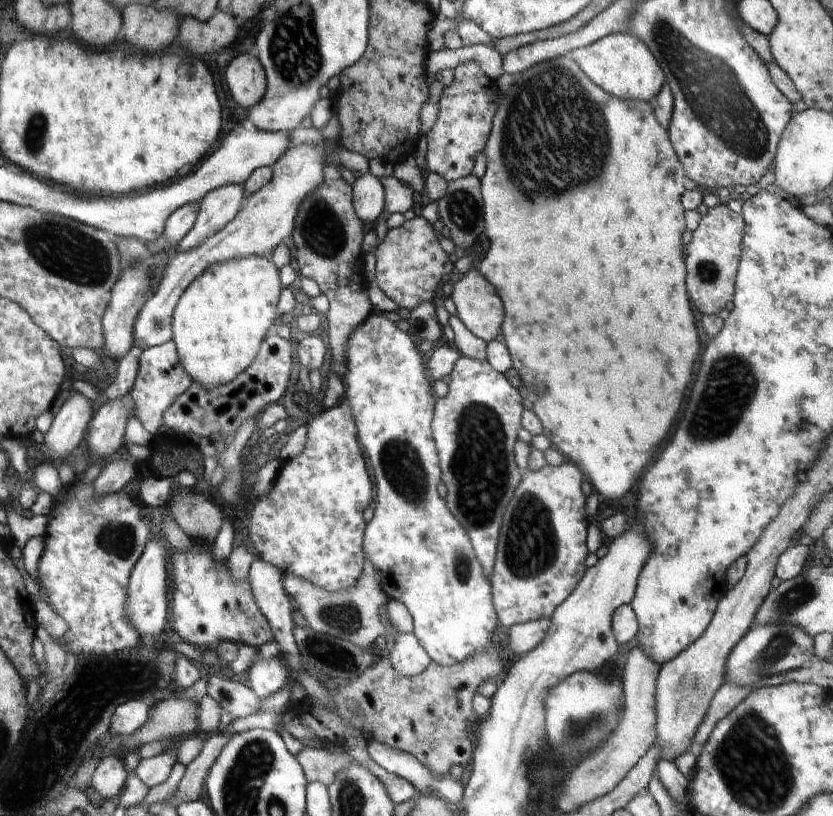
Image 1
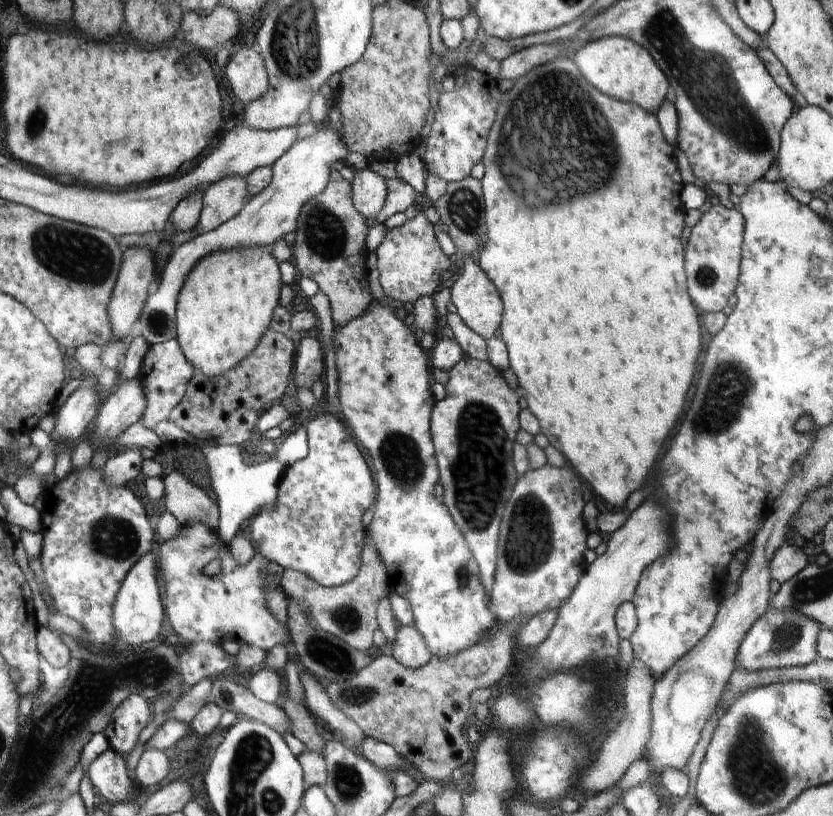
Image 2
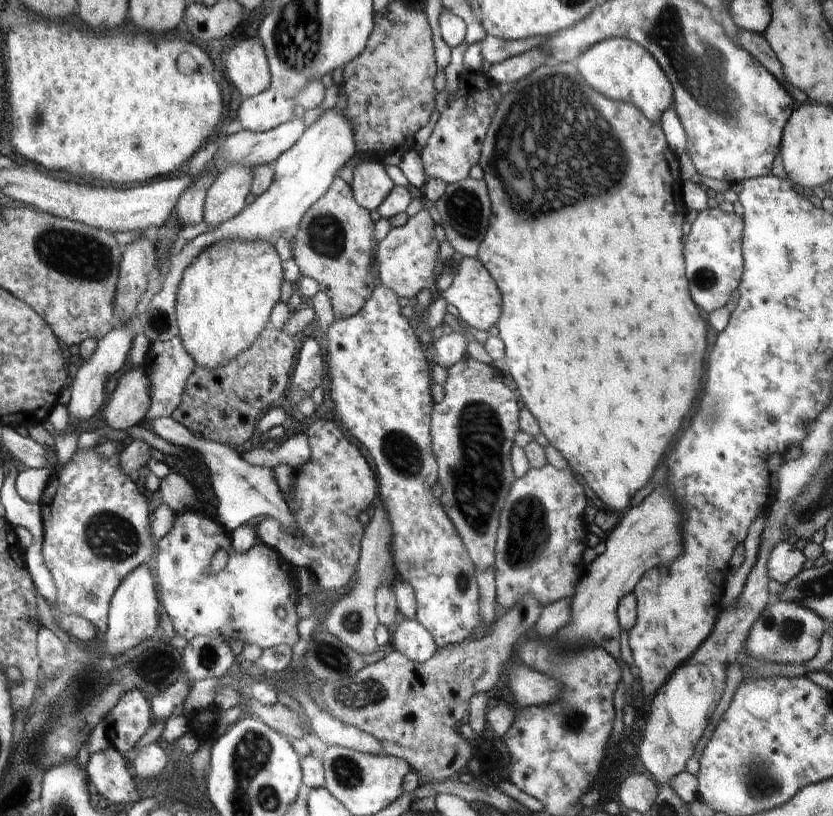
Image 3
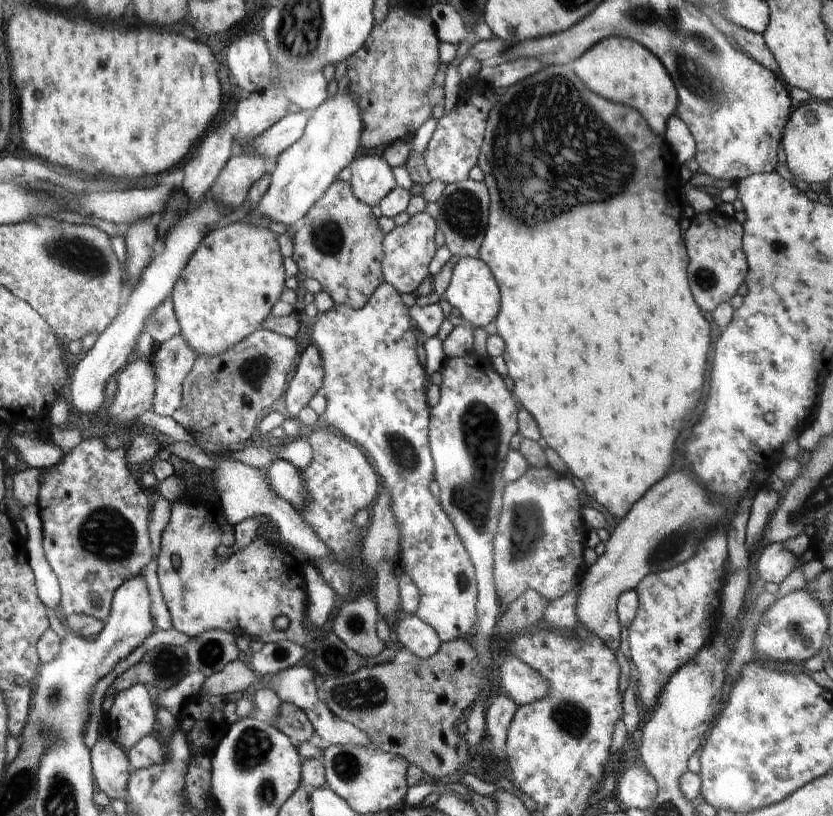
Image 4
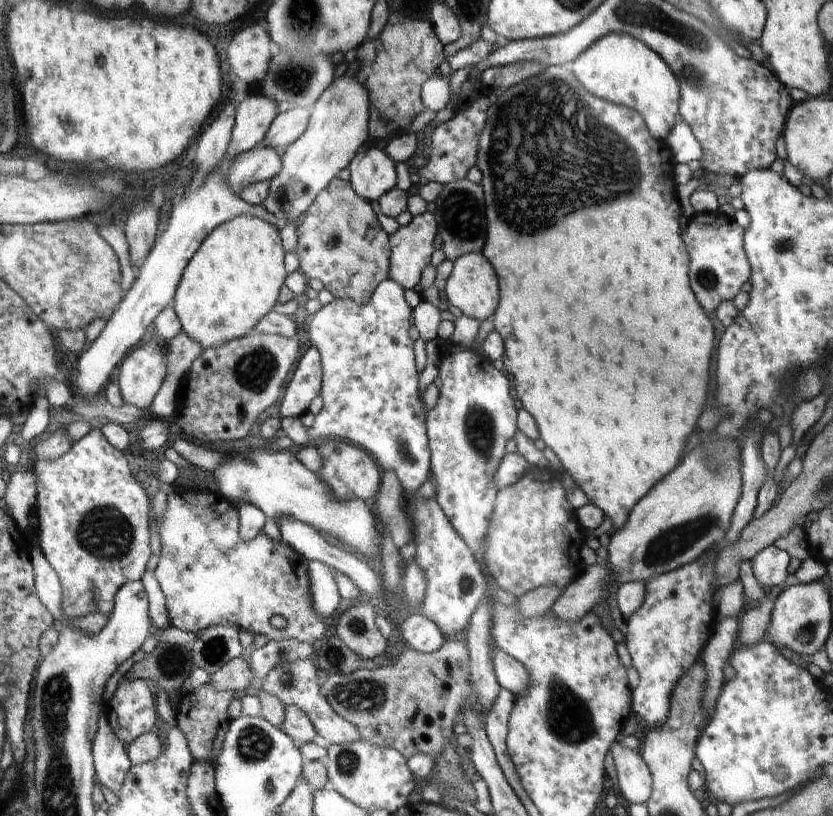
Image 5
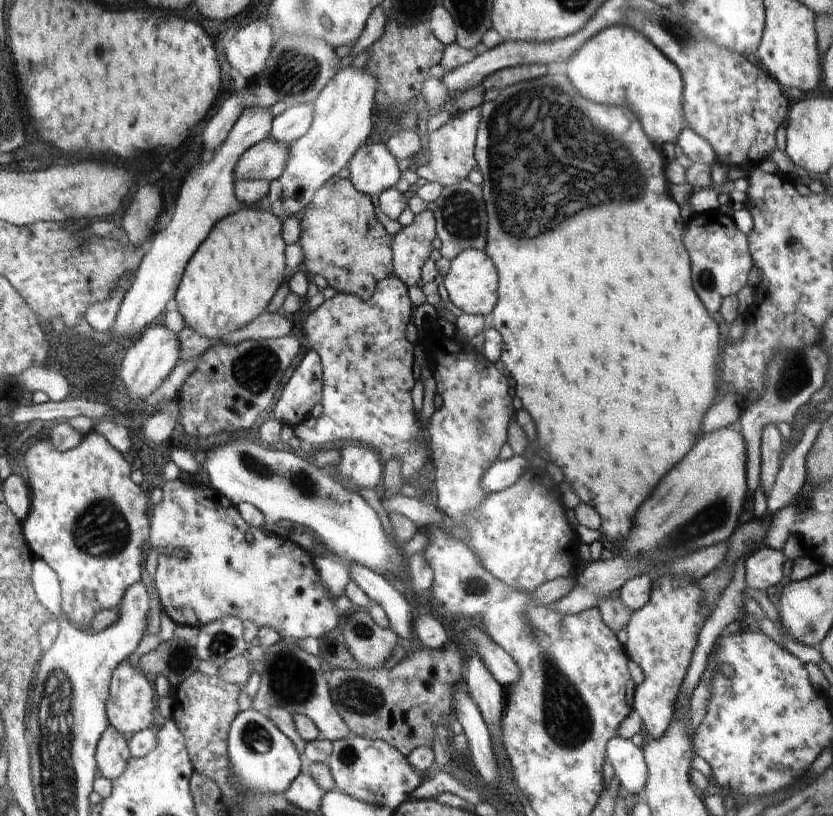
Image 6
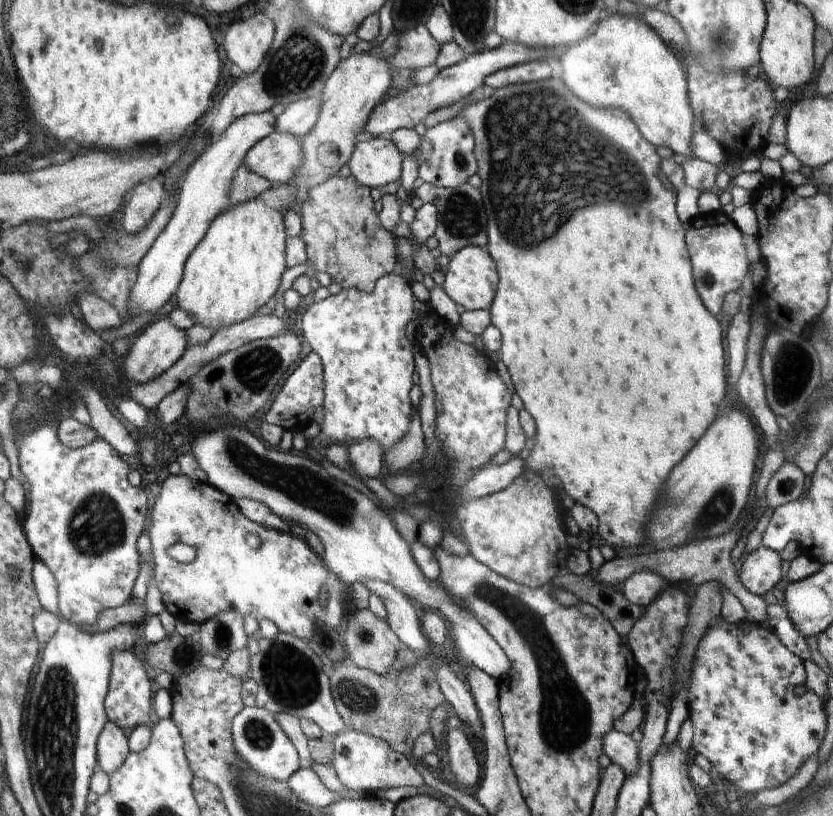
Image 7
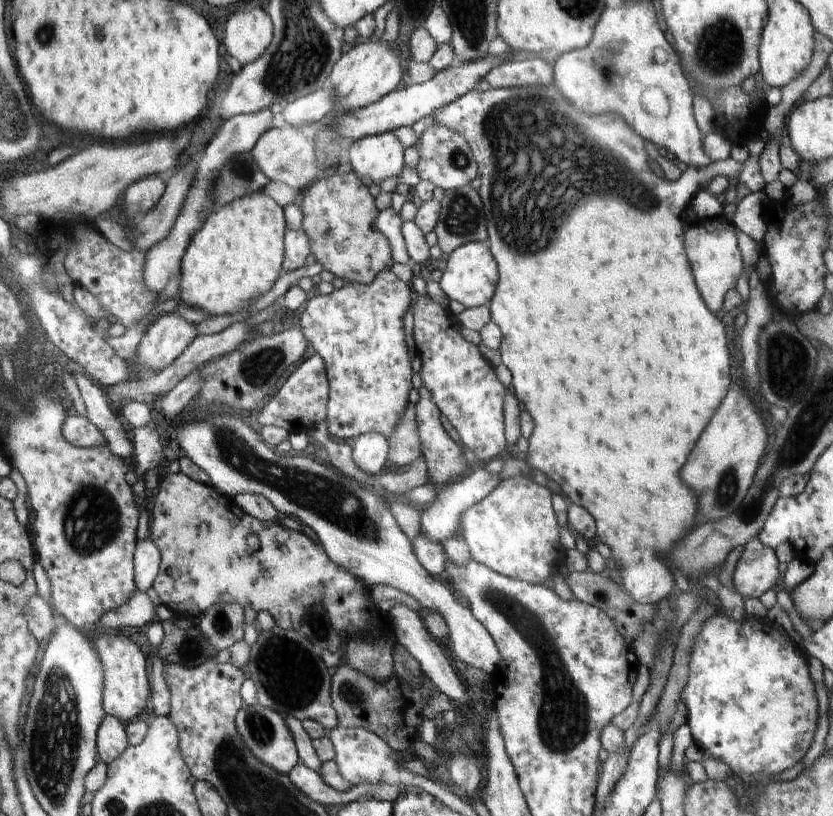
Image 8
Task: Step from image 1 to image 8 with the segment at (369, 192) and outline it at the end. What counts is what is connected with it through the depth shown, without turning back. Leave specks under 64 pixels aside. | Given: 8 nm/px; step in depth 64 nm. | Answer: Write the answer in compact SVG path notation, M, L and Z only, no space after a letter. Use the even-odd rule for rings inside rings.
M393 132L365 136L348 148L352 173L360 180L369 178L374 183L398 178L404 164L404 148Z

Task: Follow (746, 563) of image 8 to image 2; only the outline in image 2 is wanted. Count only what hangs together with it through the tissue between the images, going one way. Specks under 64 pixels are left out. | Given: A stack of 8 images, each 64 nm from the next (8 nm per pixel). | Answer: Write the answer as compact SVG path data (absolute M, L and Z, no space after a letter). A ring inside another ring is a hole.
M782 546L776 550L770 562L770 574L780 584L798 574L808 564L808 556L804 548L797 546Z

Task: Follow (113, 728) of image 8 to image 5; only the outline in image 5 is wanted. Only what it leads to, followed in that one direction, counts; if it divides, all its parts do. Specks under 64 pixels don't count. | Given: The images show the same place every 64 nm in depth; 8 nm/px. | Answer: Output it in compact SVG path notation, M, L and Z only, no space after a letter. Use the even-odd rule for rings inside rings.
M106 711L99 712L99 730L94 738L92 750L100 783L117 795L126 773L133 764L128 758L126 744L112 732Z

